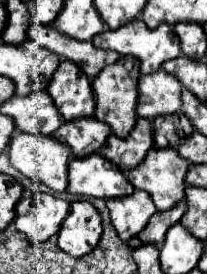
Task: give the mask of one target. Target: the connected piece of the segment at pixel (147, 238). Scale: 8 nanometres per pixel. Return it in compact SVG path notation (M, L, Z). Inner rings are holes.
M180 201L178 205L174 205L174 209L170 209L170 211L158 211L158 213L154 213L154 217L148 221L146 229L142 229L142 233L138 233L138 239L142 243L150 243L150 245L162 243L166 231L172 225L176 225L182 219L184 213L186 213L186 203L184 201Z

